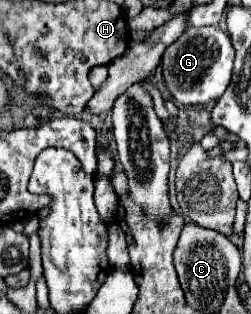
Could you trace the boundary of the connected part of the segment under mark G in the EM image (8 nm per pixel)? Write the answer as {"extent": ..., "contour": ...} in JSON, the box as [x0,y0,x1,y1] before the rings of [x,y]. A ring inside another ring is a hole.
{"extent":[162,27,234,107],"contour":[[[200,27],[186,29],[178,41],[174,41],[162,55],[162,77],[168,87],[170,97],[180,107],[208,105],[218,101],[226,87],[230,85],[234,63],[234,47],[230,37],[220,27]]]}

